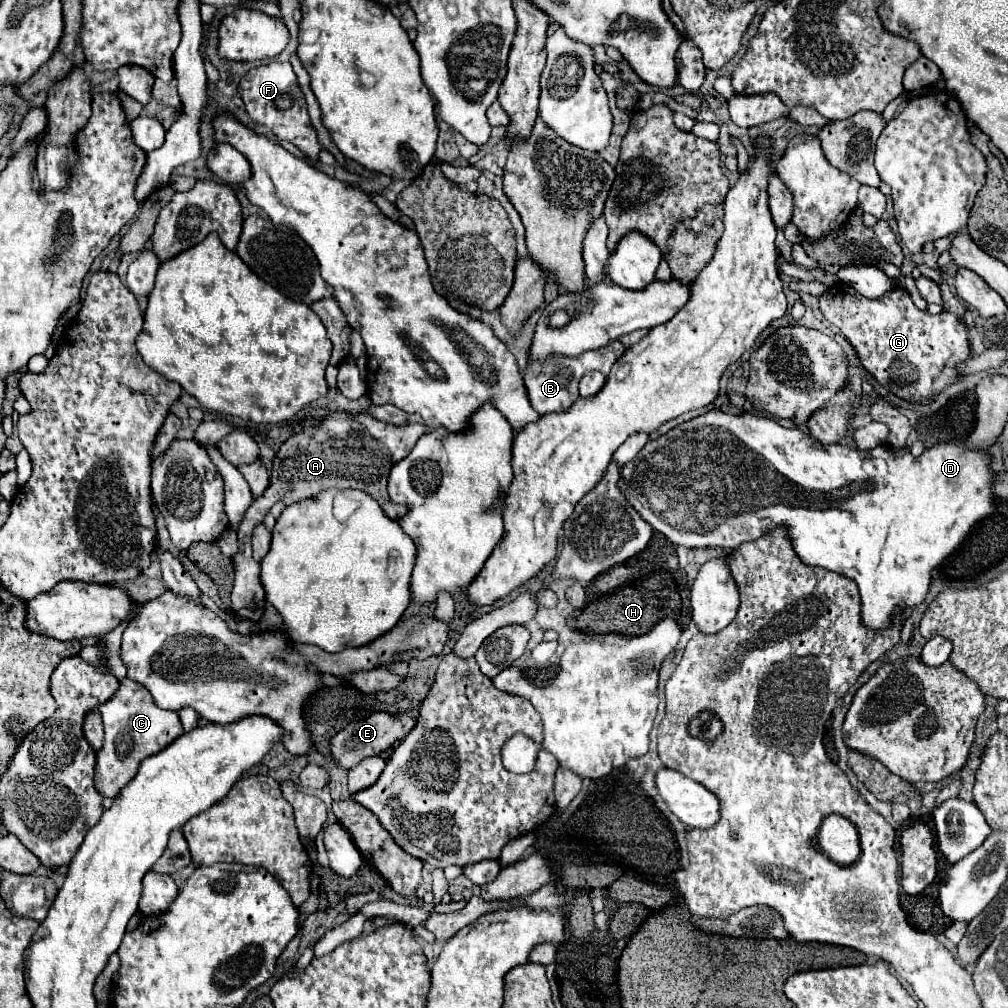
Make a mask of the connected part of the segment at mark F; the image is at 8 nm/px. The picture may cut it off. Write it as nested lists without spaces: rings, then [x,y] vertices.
[[[271,62],[267,66],[249,70],[241,78],[239,96],[245,102],[245,110],[253,122],[267,126],[279,140],[291,142],[301,152],[305,152],[313,162],[317,162],[317,154],[323,150],[323,146],[319,144],[317,130],[311,126],[305,100],[301,98],[301,90],[297,86],[297,76],[289,62]]]

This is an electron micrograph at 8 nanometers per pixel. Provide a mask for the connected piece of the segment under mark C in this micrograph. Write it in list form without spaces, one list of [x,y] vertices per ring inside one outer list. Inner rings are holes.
[[[123,678],[113,698],[99,706],[105,724],[105,742],[103,748],[97,752],[97,766],[95,766],[95,786],[99,794],[115,798],[119,790],[131,782],[137,774],[141,760],[151,754],[157,754],[167,744],[171,744],[177,736],[183,734],[183,726],[179,722],[177,712],[163,710],[151,702],[151,694],[143,690],[137,682]]]

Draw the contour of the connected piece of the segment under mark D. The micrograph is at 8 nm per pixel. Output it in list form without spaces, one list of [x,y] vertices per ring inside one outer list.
[[[715,408],[703,416],[697,416],[689,422],[679,424],[677,428],[669,430],[661,438],[649,442],[639,452],[639,458],[635,462],[629,462],[627,466],[621,468],[619,488],[623,490],[627,500],[635,506],[635,510],[641,514],[641,518],[645,522],[649,522],[657,532],[665,534],[673,544],[679,544],[685,548],[717,548],[719,546],[725,550],[733,550],[733,548],[741,546],[743,542],[757,540],[759,536],[763,536],[771,528],[785,524],[789,528],[789,536],[793,540],[795,552],[799,554],[799,558],[803,558],[803,562],[807,562],[811,566],[821,566],[821,568],[839,572],[839,574],[857,582],[861,602],[863,602],[863,610],[861,610],[863,626],[867,626],[869,630],[887,630],[893,626],[895,610],[915,608],[917,604],[921,604],[925,600],[927,588],[931,584],[931,572],[935,568],[939,568],[949,556],[953,556],[961,548],[965,538],[975,528],[975,524],[989,518],[997,510],[997,496],[993,494],[993,484],[995,484],[997,474],[991,466],[995,448],[997,448],[997,444],[993,448],[977,448],[977,446],[971,446],[967,440],[951,440],[945,444],[935,444],[935,446],[927,448],[919,458],[915,458],[907,449],[891,450],[885,445],[871,450],[857,450],[857,448],[849,448],[843,444],[839,444],[839,446],[813,444],[811,446],[811,438],[797,428],[785,428],[771,418],[753,416],[753,414],[731,416],[731,414],[725,414],[725,412]]]

